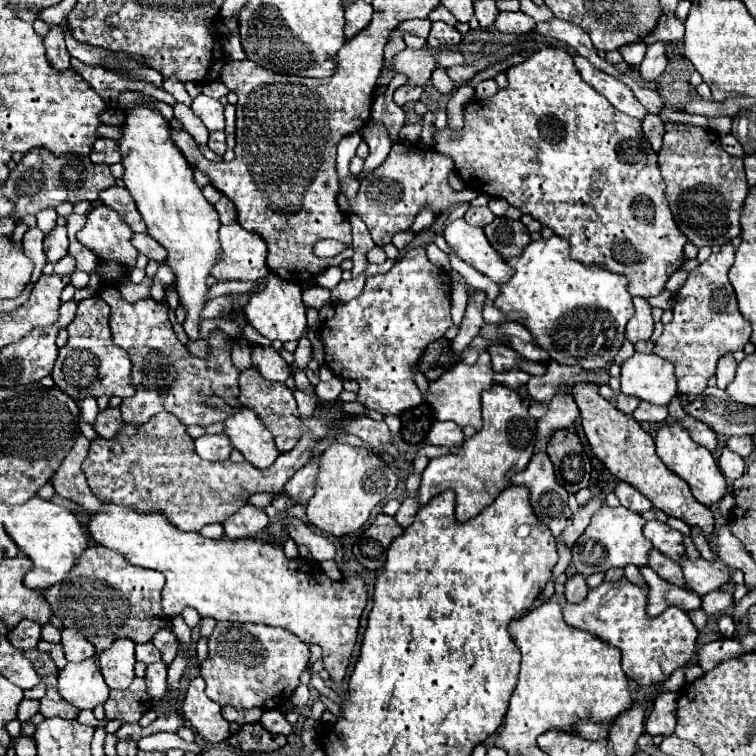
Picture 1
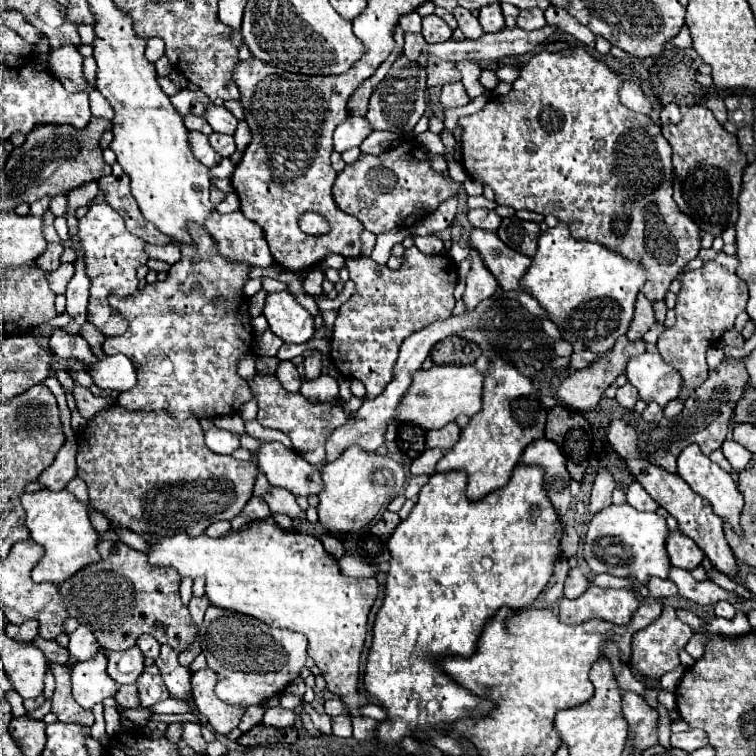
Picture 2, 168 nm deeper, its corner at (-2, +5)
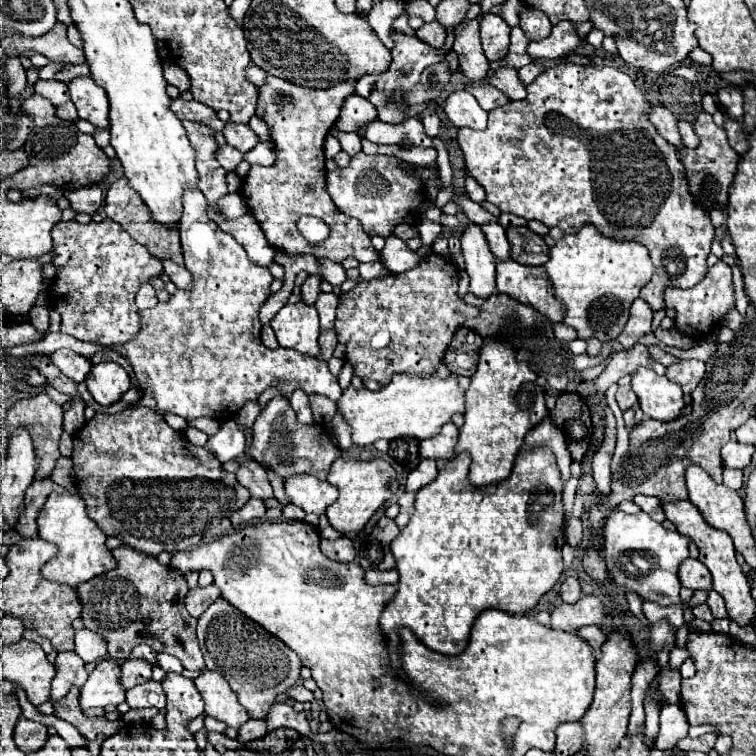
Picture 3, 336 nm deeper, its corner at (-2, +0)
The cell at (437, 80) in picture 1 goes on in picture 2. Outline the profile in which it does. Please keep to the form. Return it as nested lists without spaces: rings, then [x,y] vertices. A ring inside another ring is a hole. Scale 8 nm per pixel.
[[[447,83],[447,85],[443,85],[443,91],[441,91],[441,105],[443,105],[443,109],[463,107],[467,103],[469,103],[469,97],[465,93],[463,83]]]

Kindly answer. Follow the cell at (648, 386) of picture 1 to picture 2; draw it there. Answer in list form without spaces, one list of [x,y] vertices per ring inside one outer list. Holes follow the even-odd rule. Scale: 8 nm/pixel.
[[[643,353],[627,363],[627,379],[633,387],[637,387],[639,397],[647,403],[657,401],[661,407],[667,401],[677,399],[681,393],[681,375],[669,363],[663,361],[659,353]]]

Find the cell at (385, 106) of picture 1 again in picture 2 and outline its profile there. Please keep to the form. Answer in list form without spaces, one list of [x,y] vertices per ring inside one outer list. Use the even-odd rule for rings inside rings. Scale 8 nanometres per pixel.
[[[405,33],[403,55],[417,61],[419,53],[421,53],[421,45],[423,45],[421,39],[423,39],[421,33]]]

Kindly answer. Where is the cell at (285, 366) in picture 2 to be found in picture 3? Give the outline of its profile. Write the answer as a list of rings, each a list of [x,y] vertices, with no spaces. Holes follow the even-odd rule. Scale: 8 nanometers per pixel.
[[[293,392],[293,396],[289,398],[289,404],[293,406],[297,420],[301,424],[309,424],[309,426],[315,424],[313,416],[311,416],[311,408],[309,408],[309,398],[305,396],[305,392]]]

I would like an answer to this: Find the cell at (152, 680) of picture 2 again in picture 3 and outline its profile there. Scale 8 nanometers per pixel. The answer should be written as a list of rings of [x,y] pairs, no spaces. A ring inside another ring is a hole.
[[[149,680],[147,684],[141,684],[141,686],[135,686],[131,690],[127,690],[127,704],[131,708],[159,708],[163,710],[165,708],[165,692],[163,692],[163,686]]]

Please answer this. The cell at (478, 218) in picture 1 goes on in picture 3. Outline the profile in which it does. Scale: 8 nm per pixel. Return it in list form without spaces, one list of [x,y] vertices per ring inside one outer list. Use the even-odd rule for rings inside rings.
[[[491,222],[491,224],[483,224],[481,230],[483,230],[483,234],[489,242],[493,256],[501,262],[507,260],[511,256],[511,250],[509,250],[509,242],[507,242],[507,236],[505,236],[505,228],[497,222]]]

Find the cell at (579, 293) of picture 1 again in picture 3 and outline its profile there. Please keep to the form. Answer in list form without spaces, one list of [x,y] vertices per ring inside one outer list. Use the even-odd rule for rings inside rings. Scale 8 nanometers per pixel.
[[[585,224],[577,234],[563,236],[551,248],[545,270],[555,296],[563,300],[567,308],[565,324],[573,326],[579,338],[589,340],[595,336],[601,342],[617,338],[617,332],[627,324],[633,300],[655,272],[645,246],[639,242],[605,238],[593,224]]]

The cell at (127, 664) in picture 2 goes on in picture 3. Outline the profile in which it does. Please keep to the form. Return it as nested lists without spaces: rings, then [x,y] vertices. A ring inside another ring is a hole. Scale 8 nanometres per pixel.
[[[127,660],[121,666],[121,684],[125,688],[145,684],[151,678],[151,670],[153,670],[153,666],[147,660]]]

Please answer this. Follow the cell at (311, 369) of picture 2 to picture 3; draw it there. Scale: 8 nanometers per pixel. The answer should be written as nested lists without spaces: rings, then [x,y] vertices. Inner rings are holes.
[[[323,330],[319,334],[319,344],[321,344],[321,352],[317,358],[321,360],[329,360],[333,356],[333,350],[337,346],[337,332],[335,330]]]

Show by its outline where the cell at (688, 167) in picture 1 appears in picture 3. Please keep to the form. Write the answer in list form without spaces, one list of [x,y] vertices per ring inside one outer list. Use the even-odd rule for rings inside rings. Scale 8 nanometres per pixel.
[[[701,112],[697,122],[693,124],[693,130],[695,134],[699,136],[701,144],[697,150],[691,150],[691,148],[683,148],[679,154],[679,158],[683,160],[683,164],[687,166],[687,178],[689,178],[689,186],[691,186],[691,194],[695,196],[697,200],[697,206],[705,208],[709,212],[711,206],[717,206],[719,210],[725,210],[727,208],[727,198],[729,198],[729,188],[731,188],[731,182],[735,178],[735,168],[737,168],[737,152],[727,144],[727,136],[725,136],[725,130],[719,128],[711,114],[707,112]]]

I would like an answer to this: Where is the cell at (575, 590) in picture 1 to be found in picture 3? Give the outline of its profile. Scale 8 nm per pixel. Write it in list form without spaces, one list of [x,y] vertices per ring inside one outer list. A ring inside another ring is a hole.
[[[569,576],[563,584],[561,584],[561,590],[559,590],[563,602],[577,602],[581,598],[581,586],[579,586],[579,580],[575,576]]]

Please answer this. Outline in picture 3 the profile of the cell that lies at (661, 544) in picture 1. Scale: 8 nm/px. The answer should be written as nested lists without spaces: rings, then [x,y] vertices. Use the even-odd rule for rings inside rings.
[[[693,558],[683,560],[679,568],[679,580],[681,580],[681,586],[691,590],[707,590],[707,592],[713,590],[711,572],[701,560],[693,560]]]

